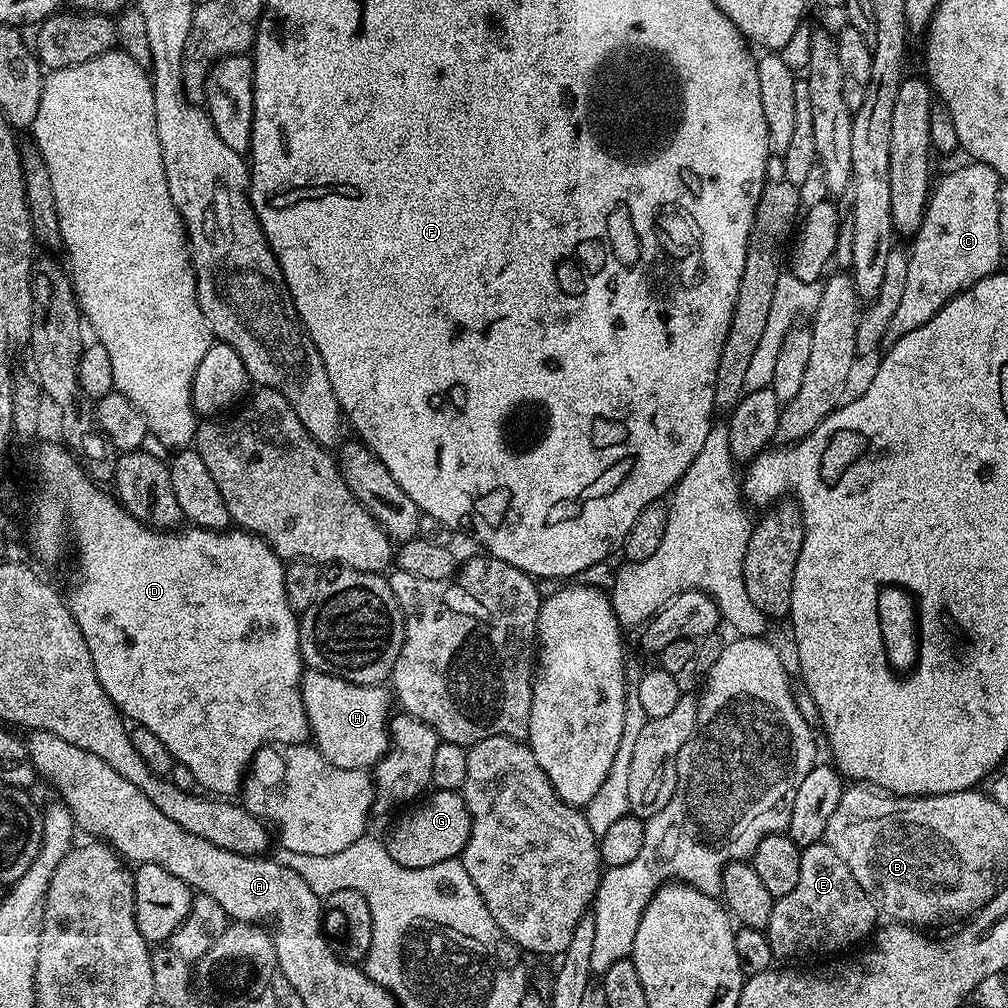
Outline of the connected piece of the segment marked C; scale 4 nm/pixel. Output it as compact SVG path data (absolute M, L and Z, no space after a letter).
M967 163L946 173L937 184L935 181L928 206L919 217L920 229L908 252L906 291L902 293L902 303L894 310L892 319L897 337L930 322L930 318L958 293L965 292L1001 267L998 194L1002 181L990 165Z

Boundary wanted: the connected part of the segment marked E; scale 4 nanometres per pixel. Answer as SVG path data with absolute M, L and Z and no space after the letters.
M826 842L811 844L801 851L800 861L802 870L798 873L798 883L794 885L794 890L790 890L790 894L785 896L775 897L770 910L770 922L766 931L773 957L780 962L796 962L792 960L799 956L824 956L827 952L852 948L868 935L869 939L877 927L878 905L866 894L866 890L862 890L862 886L858 886L854 874L850 874L850 866L846 866L846 862L838 858L838 850L834 850Z

